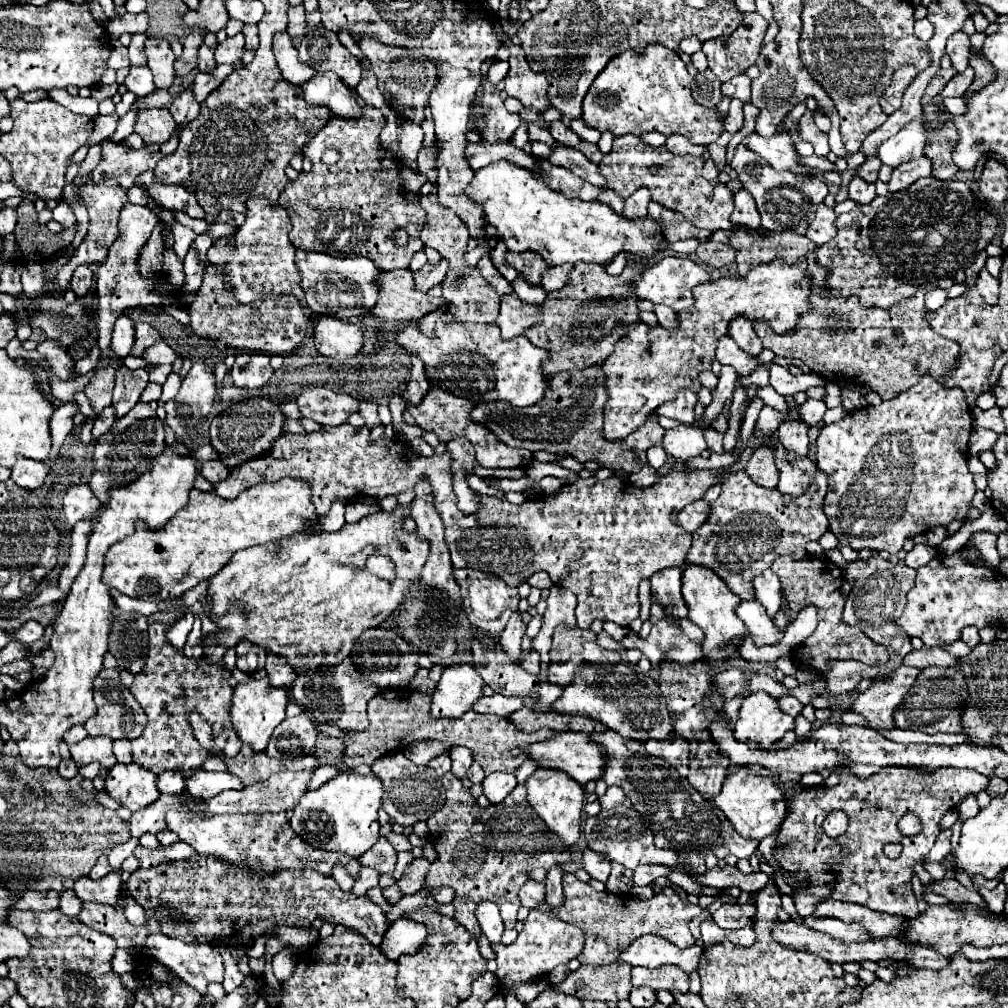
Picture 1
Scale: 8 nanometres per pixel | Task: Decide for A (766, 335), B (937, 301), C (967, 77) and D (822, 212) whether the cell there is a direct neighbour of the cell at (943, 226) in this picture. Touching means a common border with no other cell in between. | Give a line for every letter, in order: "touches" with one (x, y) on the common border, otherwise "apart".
A: touches (884, 308)
B: touches (936, 288)
C: apart
D: touches (835, 233)

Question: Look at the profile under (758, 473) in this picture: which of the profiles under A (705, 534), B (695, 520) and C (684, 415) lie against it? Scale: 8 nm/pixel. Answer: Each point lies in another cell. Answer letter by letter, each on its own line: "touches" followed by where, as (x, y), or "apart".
A: touches (755, 482)
B: apart
C: apart

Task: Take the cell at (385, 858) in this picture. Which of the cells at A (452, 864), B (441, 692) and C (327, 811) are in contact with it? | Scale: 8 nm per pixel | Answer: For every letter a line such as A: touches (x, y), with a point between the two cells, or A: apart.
A: apart
B: apart
C: touches (370, 848)

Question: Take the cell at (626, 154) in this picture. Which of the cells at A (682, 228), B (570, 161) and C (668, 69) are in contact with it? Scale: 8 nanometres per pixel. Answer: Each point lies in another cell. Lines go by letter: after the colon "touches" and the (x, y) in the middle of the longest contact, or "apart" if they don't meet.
A: touches (681, 214)
B: touches (602, 175)
C: touches (628, 133)

